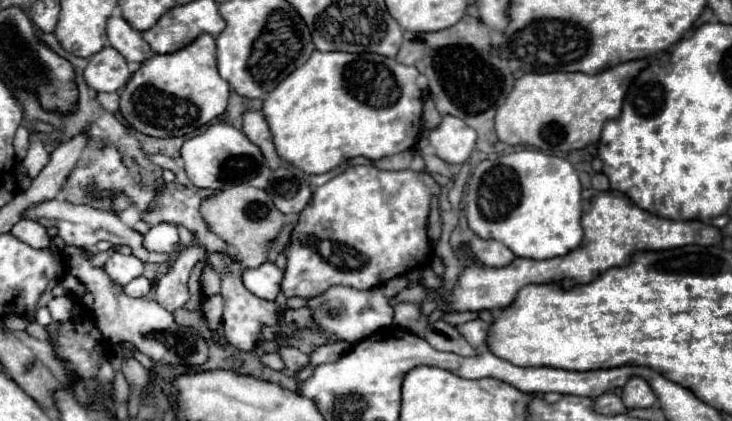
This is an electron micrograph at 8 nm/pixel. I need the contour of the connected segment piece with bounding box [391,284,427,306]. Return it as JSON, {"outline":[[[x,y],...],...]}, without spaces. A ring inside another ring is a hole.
{"outline":[[[407,286],[399,296],[395,296],[395,298],[391,298],[391,304],[395,306],[397,302],[403,302],[403,300],[411,300],[411,302],[415,302],[415,304],[421,304],[423,300],[425,300],[425,290],[423,290],[423,286]]]}

